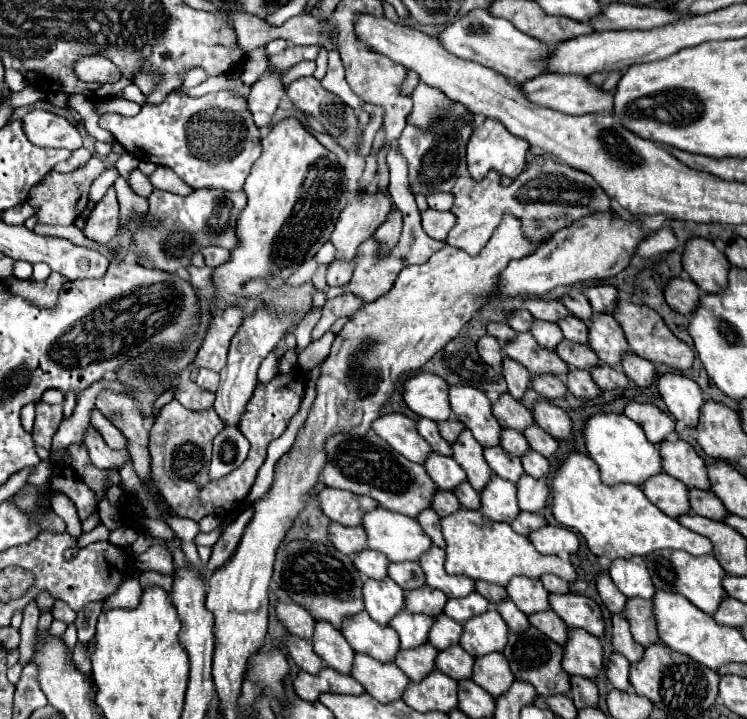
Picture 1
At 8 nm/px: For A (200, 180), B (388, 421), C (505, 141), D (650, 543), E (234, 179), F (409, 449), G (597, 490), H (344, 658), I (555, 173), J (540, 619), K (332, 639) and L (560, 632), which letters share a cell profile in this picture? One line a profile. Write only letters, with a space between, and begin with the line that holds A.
A E
B F
C
D G
H K
I
J L

